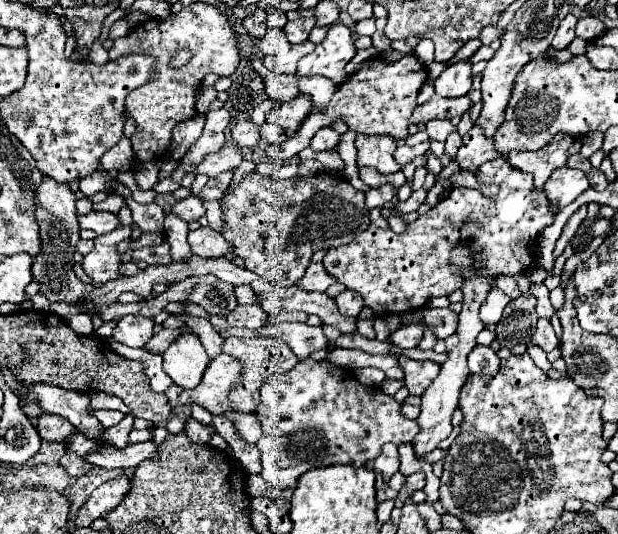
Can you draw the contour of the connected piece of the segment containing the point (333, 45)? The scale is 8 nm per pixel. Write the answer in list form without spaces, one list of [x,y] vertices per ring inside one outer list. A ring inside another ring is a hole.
[[[333,23],[325,41],[315,47],[313,53],[299,61],[297,75],[321,75],[341,85],[347,79],[345,65],[353,59],[355,45],[351,45],[351,31],[343,23]]]

